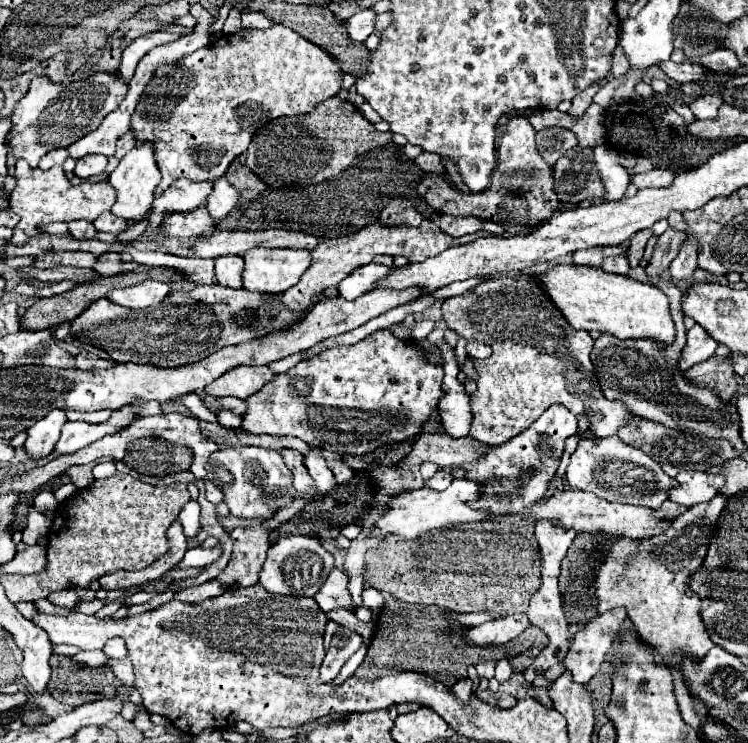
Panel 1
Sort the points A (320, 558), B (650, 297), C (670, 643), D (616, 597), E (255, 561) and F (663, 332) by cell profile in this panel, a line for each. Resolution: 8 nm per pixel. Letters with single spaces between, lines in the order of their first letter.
A
B F
C D
E

